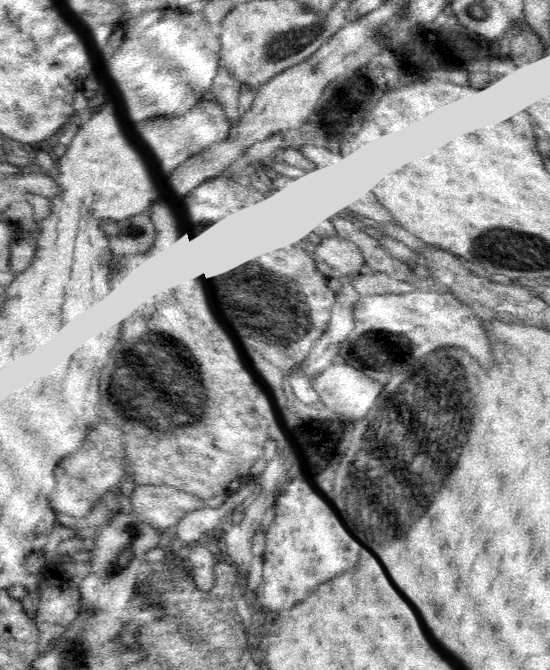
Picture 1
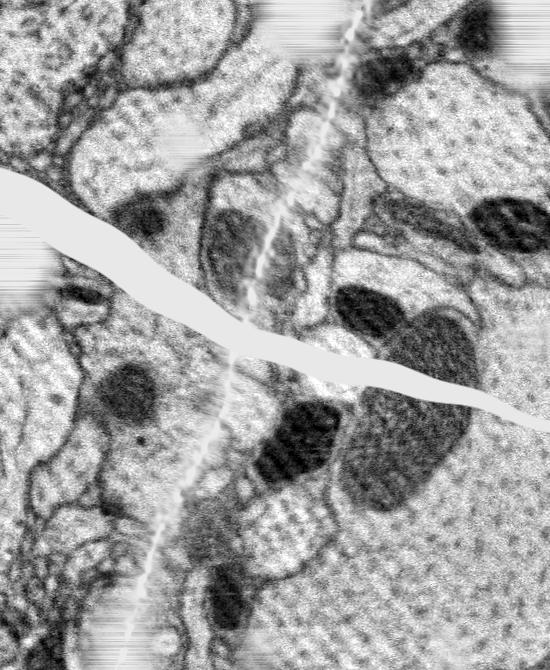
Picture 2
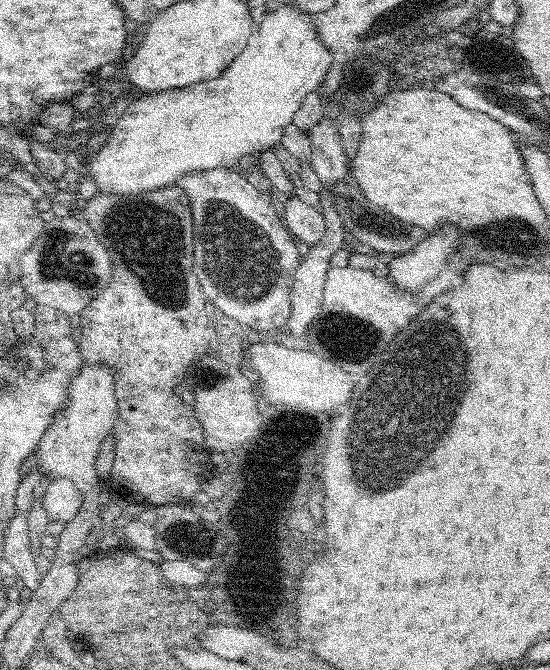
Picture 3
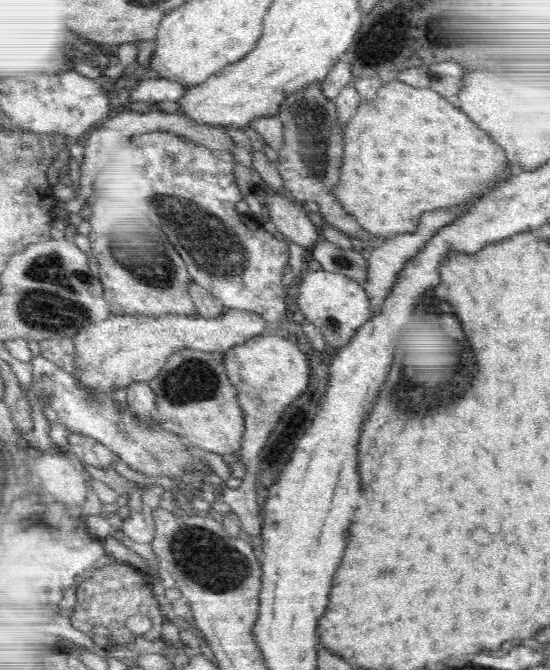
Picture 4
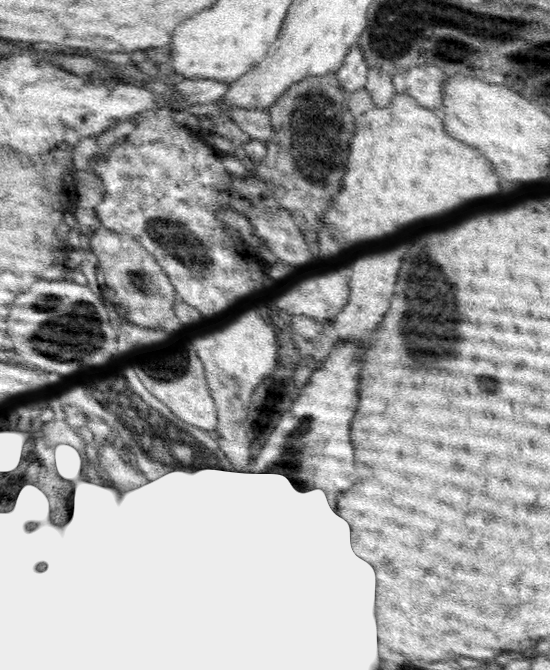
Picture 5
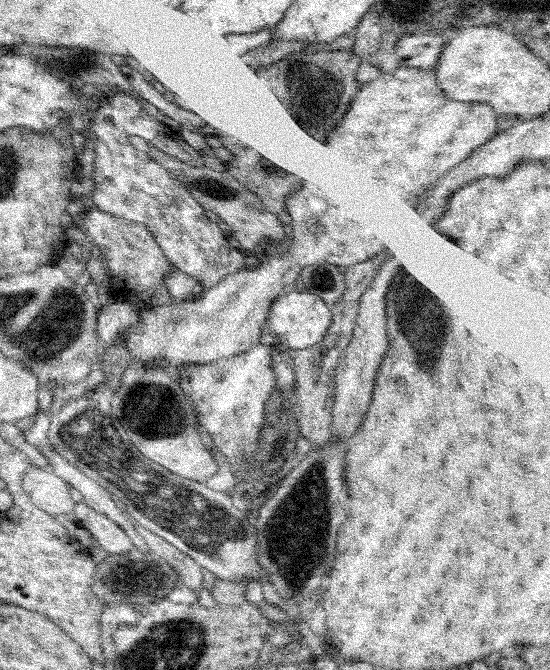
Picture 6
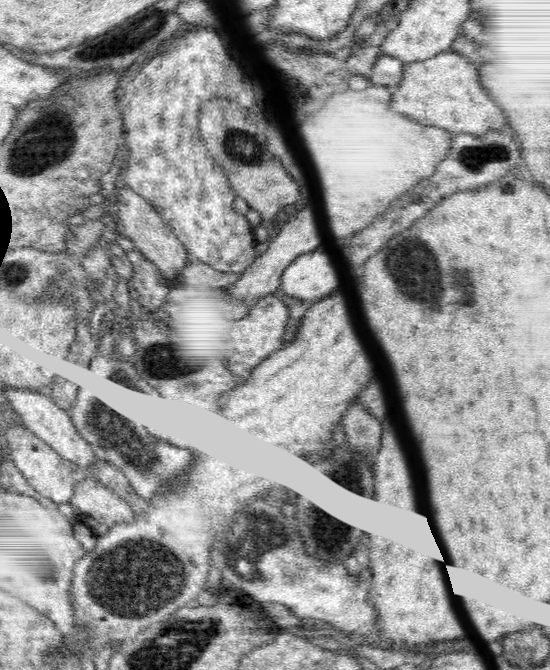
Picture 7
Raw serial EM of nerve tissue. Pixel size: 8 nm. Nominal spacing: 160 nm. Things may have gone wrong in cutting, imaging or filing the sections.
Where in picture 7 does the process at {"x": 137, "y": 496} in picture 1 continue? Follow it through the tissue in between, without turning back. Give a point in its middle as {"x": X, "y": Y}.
{"x": 49, "y": 474}

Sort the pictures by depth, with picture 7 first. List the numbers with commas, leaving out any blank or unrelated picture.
7, 6, 5, 4, 3, 2, 1

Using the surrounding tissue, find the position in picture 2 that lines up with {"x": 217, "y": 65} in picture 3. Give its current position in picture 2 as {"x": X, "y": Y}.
{"x": 209, "y": 49}

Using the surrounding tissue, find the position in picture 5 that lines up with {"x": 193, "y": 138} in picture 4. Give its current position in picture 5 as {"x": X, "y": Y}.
{"x": 197, "y": 148}

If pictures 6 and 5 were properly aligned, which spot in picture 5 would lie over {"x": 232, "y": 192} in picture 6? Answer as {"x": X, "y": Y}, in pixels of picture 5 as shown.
{"x": 240, "y": 193}

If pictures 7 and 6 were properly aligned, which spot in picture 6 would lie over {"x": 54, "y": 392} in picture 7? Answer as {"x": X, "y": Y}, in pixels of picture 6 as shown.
{"x": 46, "y": 417}

